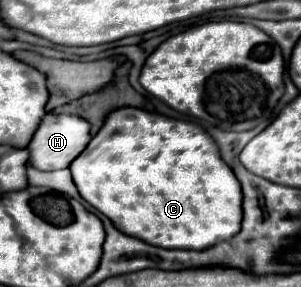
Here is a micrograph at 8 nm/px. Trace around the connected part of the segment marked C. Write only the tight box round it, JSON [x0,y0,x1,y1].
[71,107,241,249]

